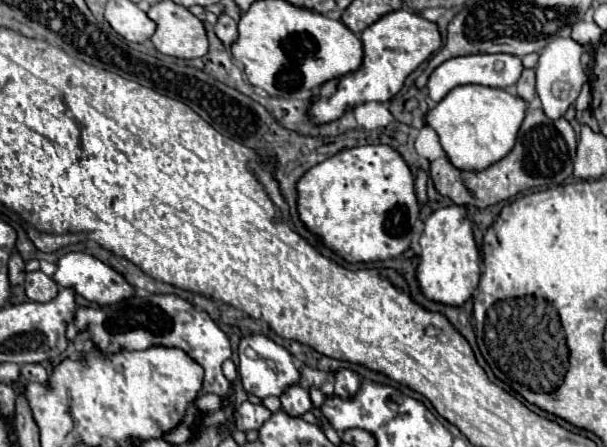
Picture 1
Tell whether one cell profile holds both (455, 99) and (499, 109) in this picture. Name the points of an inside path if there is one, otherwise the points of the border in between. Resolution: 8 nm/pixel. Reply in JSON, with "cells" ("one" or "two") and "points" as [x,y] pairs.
{"cells":"one","points":[[489,109]]}

